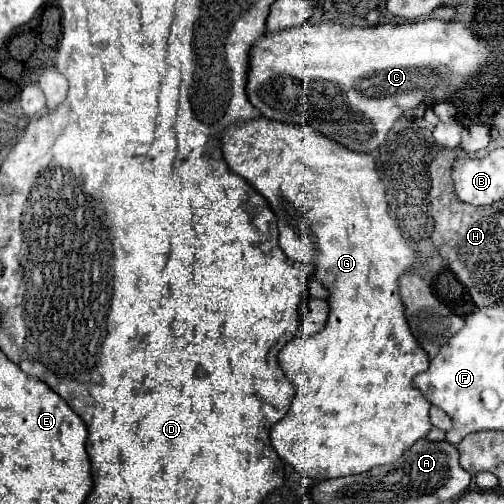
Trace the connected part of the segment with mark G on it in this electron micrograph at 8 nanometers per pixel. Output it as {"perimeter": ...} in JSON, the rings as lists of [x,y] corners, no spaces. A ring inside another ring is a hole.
{"perimeter":[[[258,116],[256,120],[246,120],[246,122],[238,122],[238,124],[230,124],[228,128],[224,128],[224,132],[220,134],[220,148],[224,152],[224,158],[230,166],[232,172],[240,174],[256,192],[260,192],[270,208],[274,210],[276,218],[278,218],[278,230],[280,230],[280,248],[284,250],[284,254],[288,258],[300,260],[300,262],[308,262],[316,266],[316,278],[330,290],[330,316],[328,316],[328,324],[310,338],[296,338],[292,342],[288,342],[282,352],[280,352],[280,362],[284,368],[284,374],[288,376],[288,380],[294,384],[294,400],[292,406],[288,410],[288,414],[276,422],[270,428],[270,442],[272,448],[276,450],[276,454],[290,466],[294,466],[298,472],[302,472],[306,478],[310,480],[328,480],[328,478],[340,478],[340,476],[350,476],[350,474],[362,474],[374,466],[382,466],[382,464],[390,464],[396,458],[400,458],[416,440],[424,438],[432,424],[428,418],[428,410],[430,404],[428,400],[424,400],[424,396],[412,388],[412,380],[416,374],[424,372],[430,364],[428,354],[418,346],[416,338],[412,336],[406,316],[404,316],[404,306],[402,300],[398,296],[398,278],[400,274],[404,274],[406,270],[410,270],[412,262],[414,262],[414,250],[406,244],[406,240],[402,238],[398,226],[394,224],[394,220],[388,214],[388,202],[386,202],[386,192],[384,192],[384,184],[378,178],[376,166],[374,166],[374,158],[372,154],[358,154],[352,152],[344,146],[340,146],[338,142],[322,136],[320,132],[316,132],[310,126],[304,124],[284,124],[284,122],[276,122],[276,120],[268,120],[264,116]]]}

